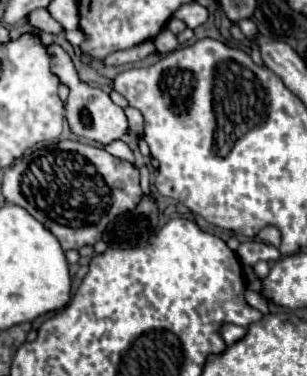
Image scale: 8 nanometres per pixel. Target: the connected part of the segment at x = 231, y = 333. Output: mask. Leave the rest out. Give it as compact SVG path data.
M222 324L220 326L220 336L224 338L224 342L230 346L234 342L238 342L242 336L246 334L246 328L236 326L236 324Z

